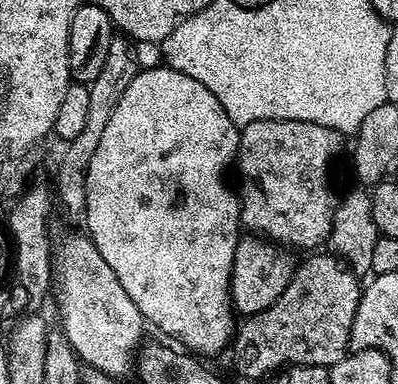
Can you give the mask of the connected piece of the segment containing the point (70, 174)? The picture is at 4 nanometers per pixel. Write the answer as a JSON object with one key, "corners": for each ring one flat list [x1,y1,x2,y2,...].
{"corners":[[112,35,109,42,109,54,105,54,105,66,101,66,101,74,93,78,89,85,89,115,85,117,85,126,77,138,66,141,63,157,59,160,59,169,55,172,53,196,63,203,67,216,71,220,82,221,87,214,87,167,93,162,93,153,97,150,97,142,101,142,101,134,105,130,113,110,117,110,117,102,121,102,121,94,133,82,141,69,135,65,135,53,132,45,122,35]]}

